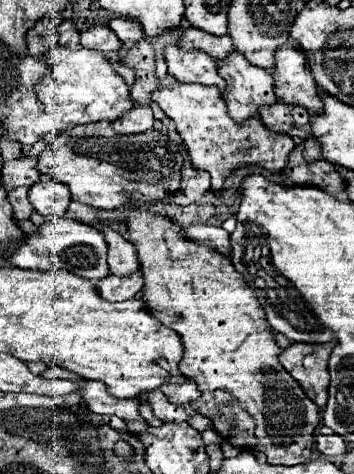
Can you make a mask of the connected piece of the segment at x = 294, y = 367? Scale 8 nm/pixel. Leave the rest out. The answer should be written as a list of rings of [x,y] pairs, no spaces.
[[[336,341],[322,345],[292,343],[280,355],[282,367],[300,383],[308,399],[312,399],[318,407],[324,407],[328,399],[328,357],[334,345]]]

